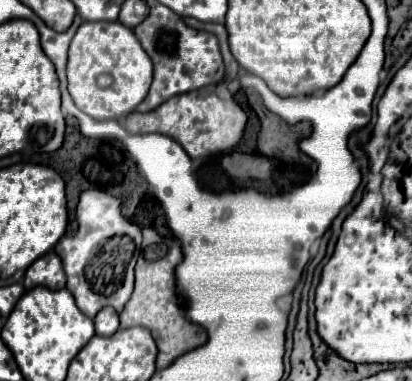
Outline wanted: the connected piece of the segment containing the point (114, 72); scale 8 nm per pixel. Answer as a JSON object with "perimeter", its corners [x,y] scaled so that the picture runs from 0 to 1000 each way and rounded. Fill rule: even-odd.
{"perimeter":[[[201,58],[167,121],[163,210],[167,247],[192,289],[231,315],[294,315],[352,262],[371,210],[371,173],[318,73],[294,58]],[[250,199],[269,205],[269,215],[250,215]]]}

